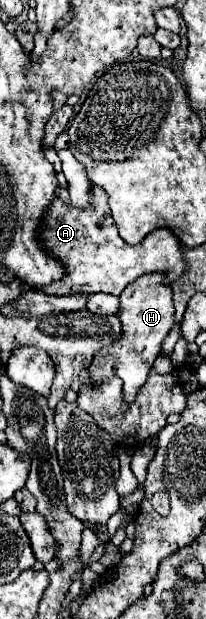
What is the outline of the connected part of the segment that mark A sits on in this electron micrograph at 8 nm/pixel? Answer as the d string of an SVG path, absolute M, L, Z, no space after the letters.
M92 185L92 207L88 211L76 211L72 205L64 205L58 197L52 201L48 215L44 217L44 227L40 233L44 247L50 249L66 267L66 275L60 281L42 287L42 291L52 295L72 295L72 293L110 293L120 295L126 285L134 283L138 277L152 271L166 271L168 281L176 281L186 271L186 259L180 239L172 229L156 229L142 243L128 245L116 229L110 215L108 195L104 189Z

